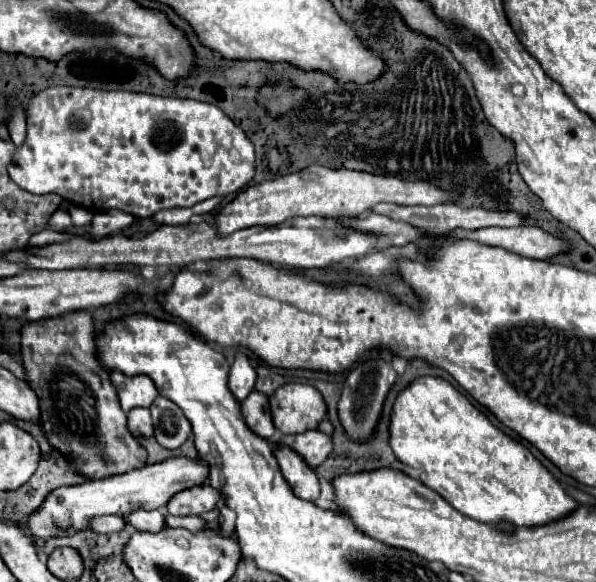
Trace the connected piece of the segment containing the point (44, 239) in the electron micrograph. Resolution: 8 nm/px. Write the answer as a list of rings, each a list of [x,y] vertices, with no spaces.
[[[46,227],[44,231],[36,233],[30,241],[30,245],[48,245],[48,243],[54,243],[54,241],[64,241],[64,239],[70,239],[72,235],[66,235],[66,233],[56,233],[52,231],[50,227]]]

